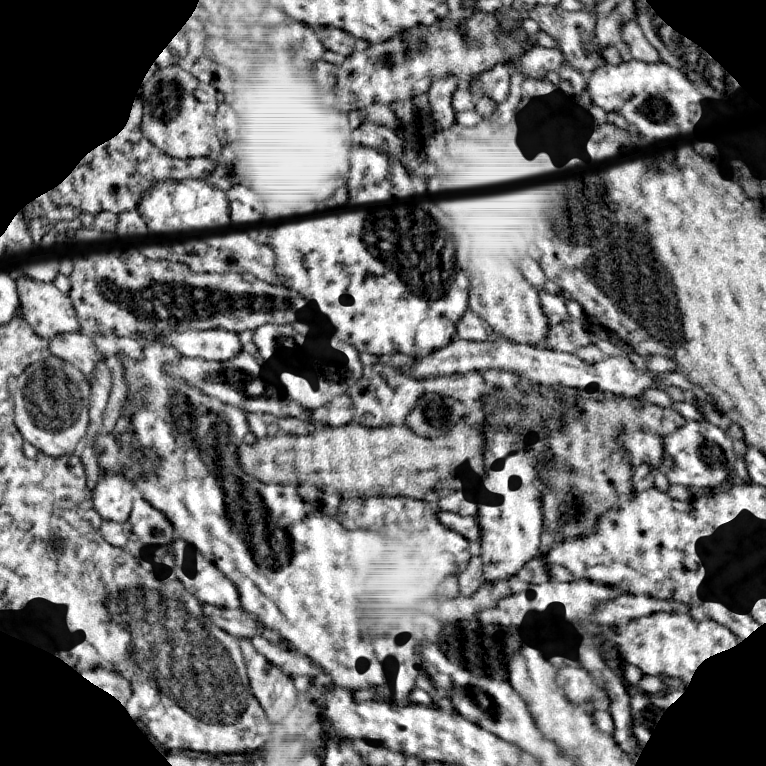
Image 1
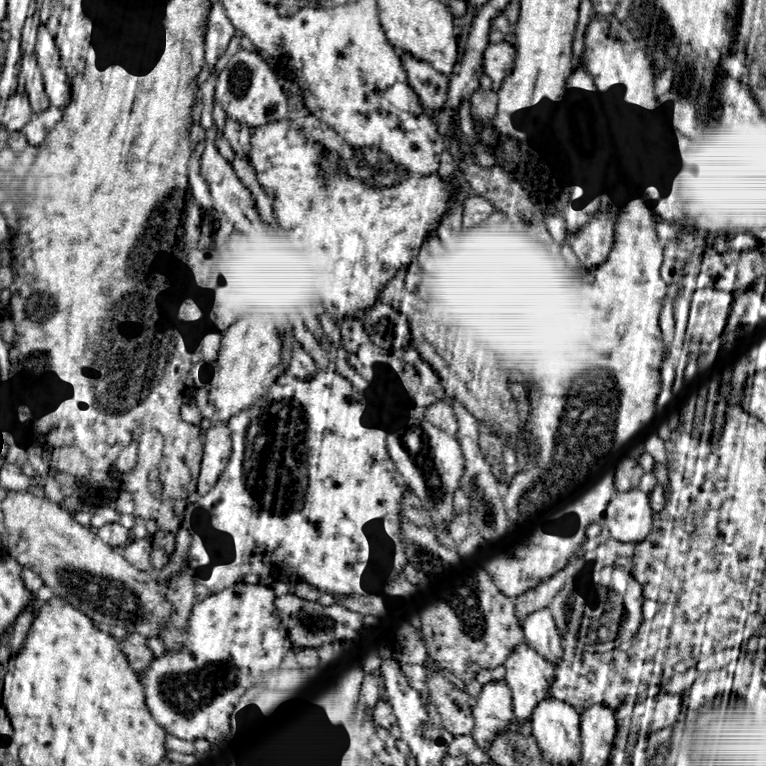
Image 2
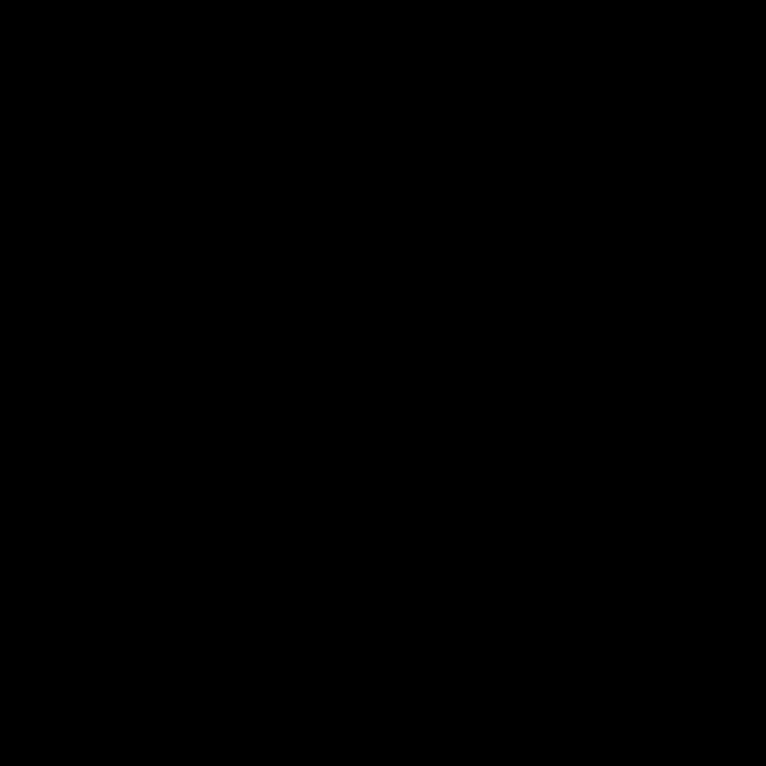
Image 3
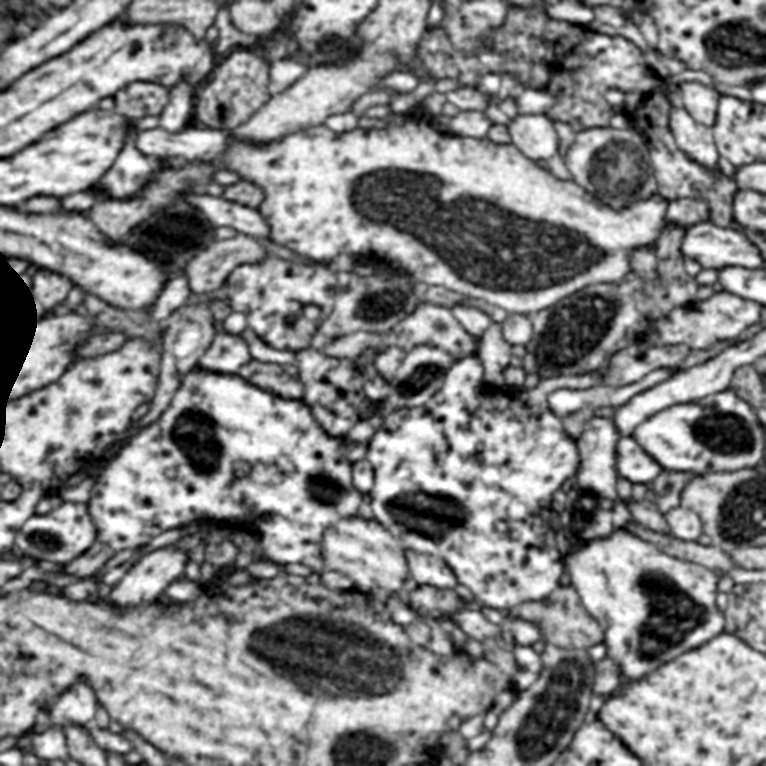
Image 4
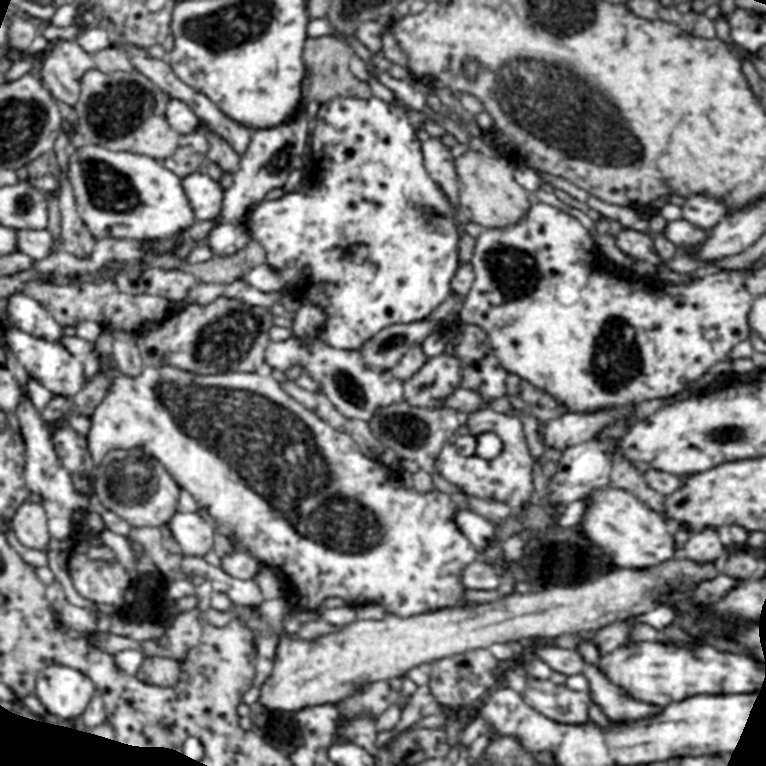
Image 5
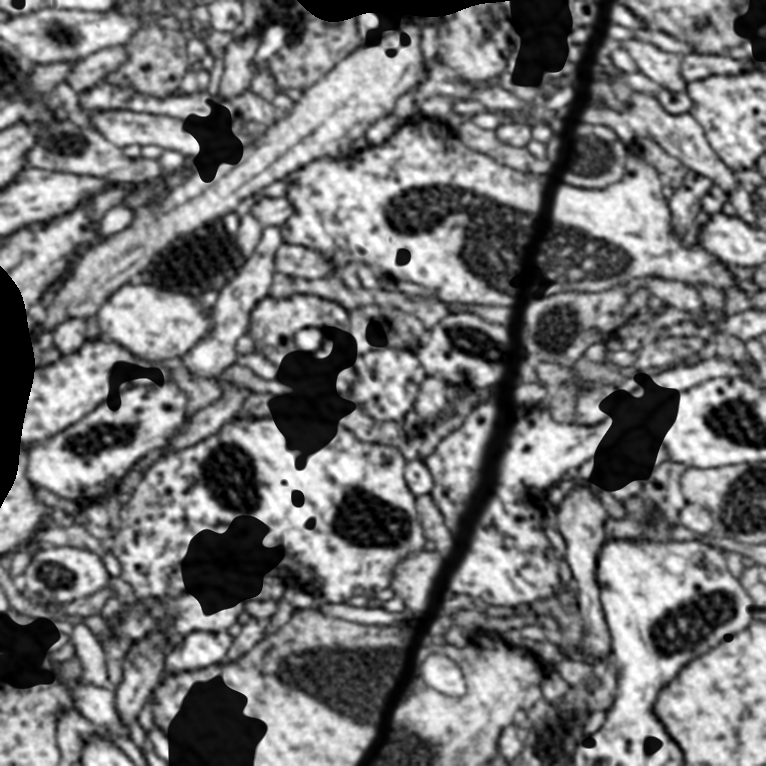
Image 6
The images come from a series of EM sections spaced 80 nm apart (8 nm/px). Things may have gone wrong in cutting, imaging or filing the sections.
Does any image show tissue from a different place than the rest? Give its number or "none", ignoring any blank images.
none

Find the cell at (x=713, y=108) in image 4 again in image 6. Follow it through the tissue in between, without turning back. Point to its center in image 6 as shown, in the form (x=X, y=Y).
(x=662, y=66)

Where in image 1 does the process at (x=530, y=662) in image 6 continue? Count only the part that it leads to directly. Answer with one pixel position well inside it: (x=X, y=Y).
(x=662, y=248)

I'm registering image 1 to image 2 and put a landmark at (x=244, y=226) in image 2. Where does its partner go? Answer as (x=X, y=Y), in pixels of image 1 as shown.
(x=603, y=369)

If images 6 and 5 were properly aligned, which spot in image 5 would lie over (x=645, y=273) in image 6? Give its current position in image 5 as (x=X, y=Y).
(x=135, y=363)

